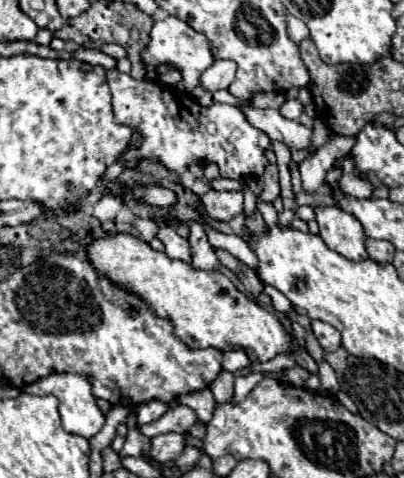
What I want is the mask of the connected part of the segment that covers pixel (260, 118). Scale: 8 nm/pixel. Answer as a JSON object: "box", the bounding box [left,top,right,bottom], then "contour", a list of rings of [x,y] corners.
{"box":[238,103,312,151],"contour":[[[242,103],[238,105],[238,109],[244,113],[244,117],[258,129],[262,129],[264,133],[268,133],[268,137],[282,141],[284,145],[288,145],[290,151],[298,151],[298,149],[308,149],[310,147],[310,137],[312,137],[312,129],[284,119],[276,109],[258,109],[250,103]]]}

